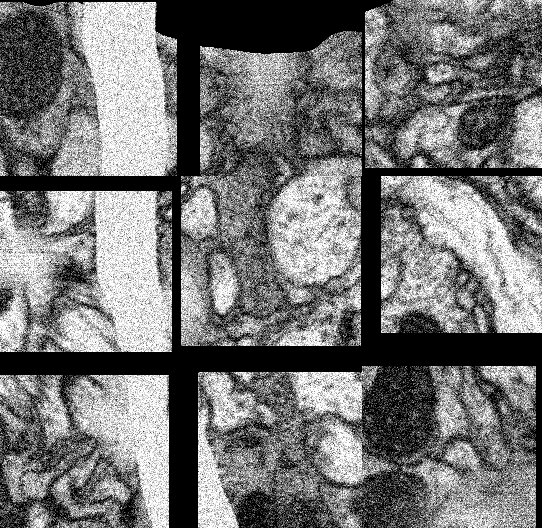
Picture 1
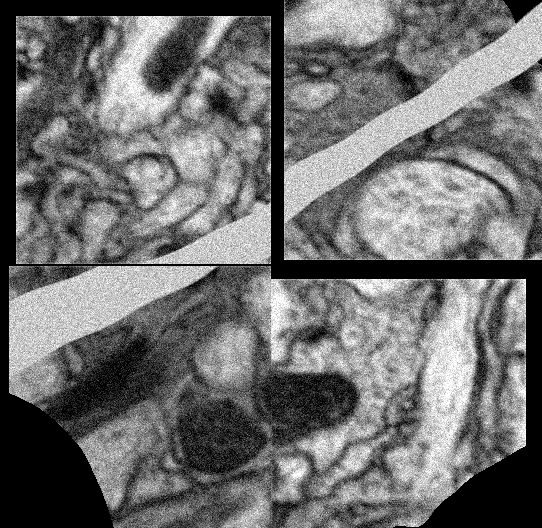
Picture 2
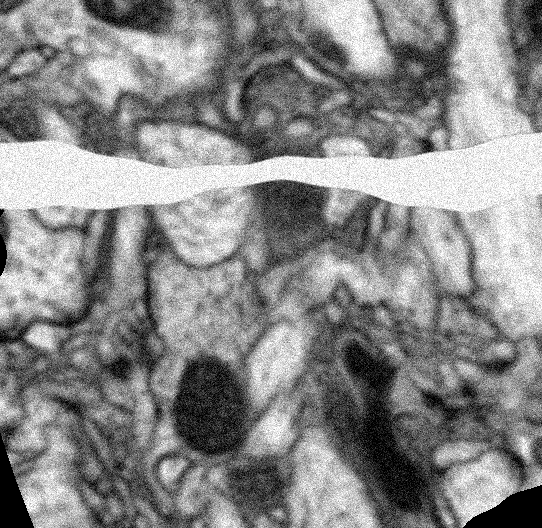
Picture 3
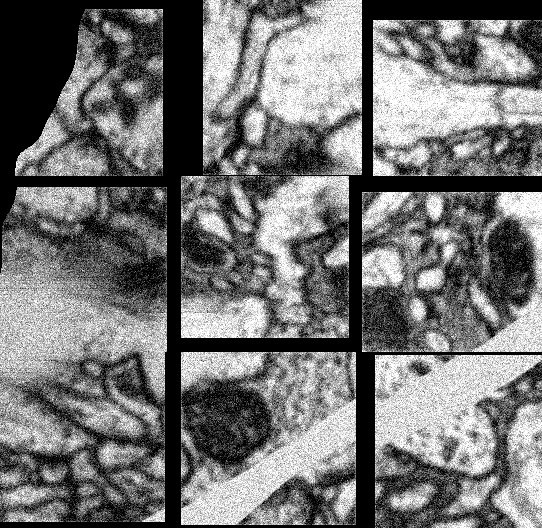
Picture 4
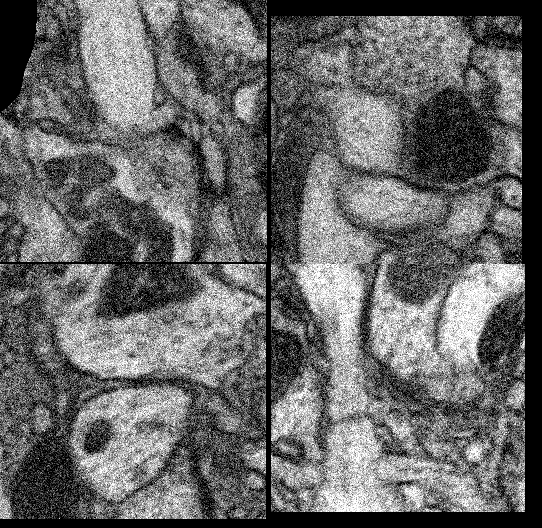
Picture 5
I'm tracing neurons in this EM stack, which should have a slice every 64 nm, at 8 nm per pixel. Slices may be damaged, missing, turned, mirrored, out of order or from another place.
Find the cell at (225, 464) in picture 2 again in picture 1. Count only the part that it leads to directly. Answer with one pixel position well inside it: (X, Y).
(383, 503)

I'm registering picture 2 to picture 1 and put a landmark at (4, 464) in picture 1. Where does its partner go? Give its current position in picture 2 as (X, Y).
(55, 119)

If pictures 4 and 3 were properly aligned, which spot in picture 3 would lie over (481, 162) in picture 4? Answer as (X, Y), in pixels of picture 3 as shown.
(416, 95)

